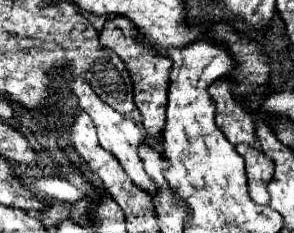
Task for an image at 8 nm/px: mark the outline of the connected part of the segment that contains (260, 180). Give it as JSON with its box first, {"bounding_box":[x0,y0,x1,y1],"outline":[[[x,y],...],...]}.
{"bounding_box":[244,147,274,205],"outline":[[[248,147],[248,151],[244,153],[244,161],[246,161],[246,173],[248,173],[250,199],[258,205],[268,205],[270,197],[268,197],[266,185],[270,183],[272,171],[274,171],[272,159],[266,157],[260,149]]]}

